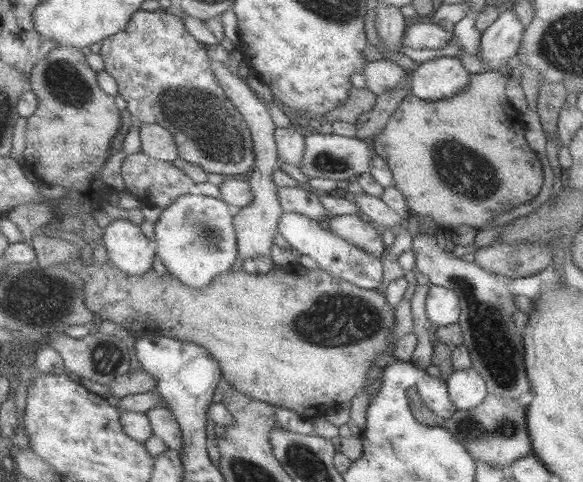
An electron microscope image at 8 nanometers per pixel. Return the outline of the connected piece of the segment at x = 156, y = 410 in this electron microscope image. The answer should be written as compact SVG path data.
M164 405L155 406L147 412L151 418L155 434L166 439L169 448L179 450L183 453L185 445L185 433L178 415L172 408L164 408Z

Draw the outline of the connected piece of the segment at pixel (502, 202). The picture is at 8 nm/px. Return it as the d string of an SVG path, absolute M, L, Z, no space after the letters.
M486 71L471 78L470 88L455 97L431 101L408 95L394 114L390 125L375 139L376 151L388 160L395 172L397 188L404 194L411 210L431 216L438 226L451 230L468 225L476 229L488 226L499 214L530 203L542 188L542 166L536 153L524 140L522 116L508 102L504 92L507 78L499 71Z

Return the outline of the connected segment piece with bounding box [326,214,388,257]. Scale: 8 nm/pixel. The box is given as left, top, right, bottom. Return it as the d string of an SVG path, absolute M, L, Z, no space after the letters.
M360 215L332 216L326 223L332 232L343 236L348 242L370 254L382 257L388 248L374 223L362 220Z

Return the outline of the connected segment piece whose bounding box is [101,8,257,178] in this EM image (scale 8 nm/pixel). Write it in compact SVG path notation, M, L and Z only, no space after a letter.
M172 8L155 12L140 10L124 32L104 41L101 55L106 70L116 77L121 86L121 96L128 102L130 113L141 124L155 123L168 128L175 135L180 156L184 160L199 164L208 172L222 174L225 178L255 170L257 147L253 131L217 77L209 50L190 33L179 11Z

